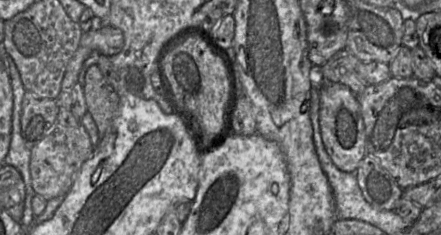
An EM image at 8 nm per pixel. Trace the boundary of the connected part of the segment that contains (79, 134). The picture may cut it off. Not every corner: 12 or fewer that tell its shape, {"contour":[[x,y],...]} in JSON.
{"contour":[[55,123],[31,149],[35,193],[65,196],[94,147]]}

